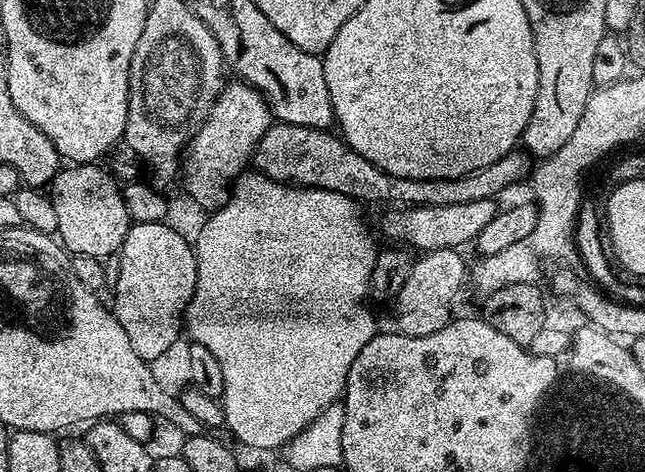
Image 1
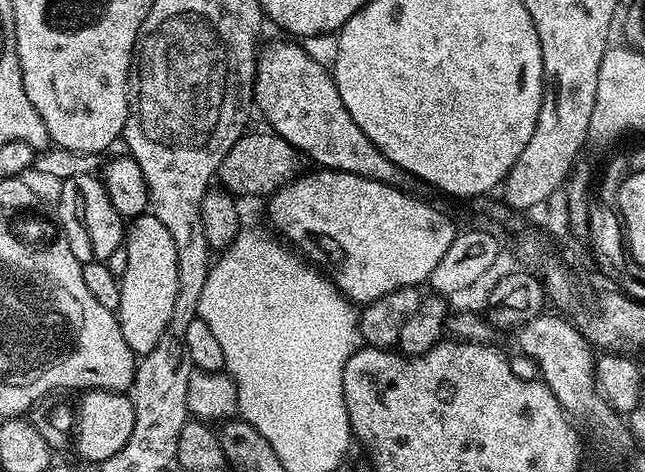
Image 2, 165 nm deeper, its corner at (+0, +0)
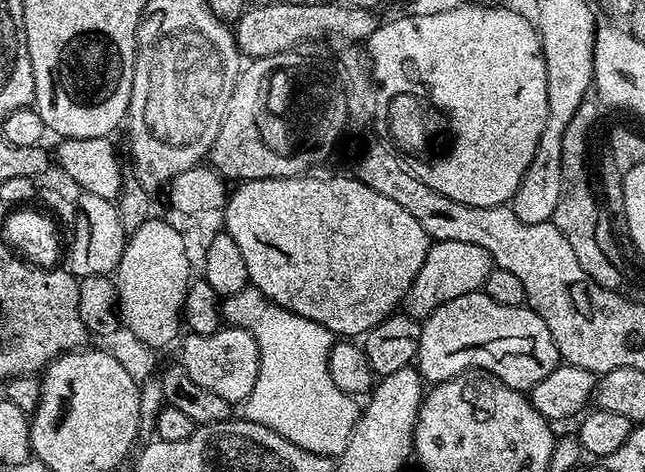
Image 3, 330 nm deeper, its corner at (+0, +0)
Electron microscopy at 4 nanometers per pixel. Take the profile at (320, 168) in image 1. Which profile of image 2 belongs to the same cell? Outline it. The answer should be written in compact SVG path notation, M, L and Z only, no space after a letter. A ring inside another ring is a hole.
M271 130L252 131L245 131L244 135L238 138L238 142L230 146L230 154L222 158L222 166L218 173L219 187L225 192L231 192L237 198L243 196L267 198L284 184L296 179L298 175L296 167L299 166L301 157L296 149L291 148L281 136L277 136Z

